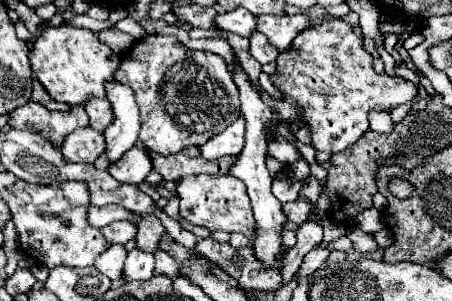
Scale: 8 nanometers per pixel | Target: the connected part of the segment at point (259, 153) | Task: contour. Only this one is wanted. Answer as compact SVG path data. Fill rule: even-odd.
M236 60L236 74L234 74L234 82L240 90L240 102L242 102L242 116L246 118L246 146L244 150L238 154L238 160L232 164L230 174L240 178L246 186L248 186L248 196L252 202L252 210L254 210L254 218L256 218L256 226L258 226L258 236L254 238L252 246L254 246L254 254L258 254L260 260L264 262L272 262L276 258L276 254L280 252L280 232L282 232L282 224L286 222L286 216L282 214L282 206L280 202L272 196L270 186L272 186L272 176L266 168L266 138L270 136L270 122L272 122L272 110L262 102L260 94L252 88L248 76L242 72L238 60Z

